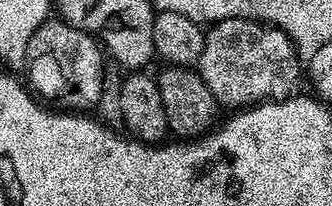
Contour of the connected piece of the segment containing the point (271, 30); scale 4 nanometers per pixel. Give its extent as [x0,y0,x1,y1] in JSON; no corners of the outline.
[196,18,299,108]

